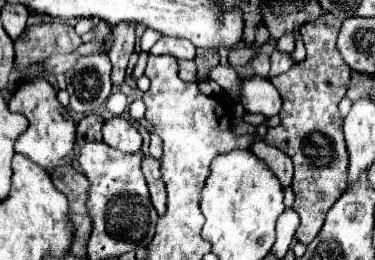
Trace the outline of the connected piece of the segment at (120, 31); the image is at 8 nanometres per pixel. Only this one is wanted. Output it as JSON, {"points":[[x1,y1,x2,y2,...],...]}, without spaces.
{"points":[[119,23,113,29,113,45,109,51,111,63,113,63,113,73,111,73,111,83,113,85,121,85,125,79,125,69,127,69,127,61,129,55,133,53,135,47,135,25,133,23]]}

